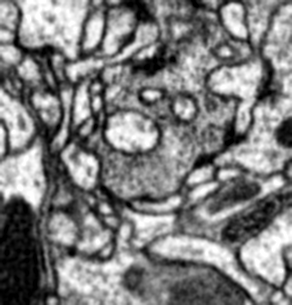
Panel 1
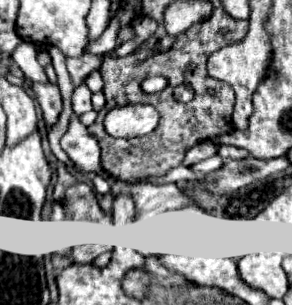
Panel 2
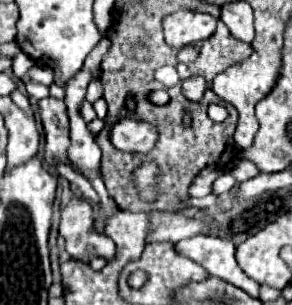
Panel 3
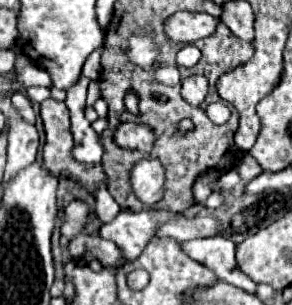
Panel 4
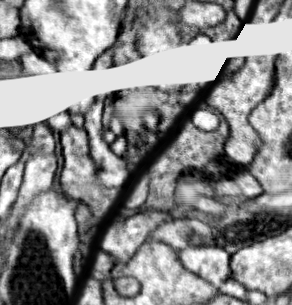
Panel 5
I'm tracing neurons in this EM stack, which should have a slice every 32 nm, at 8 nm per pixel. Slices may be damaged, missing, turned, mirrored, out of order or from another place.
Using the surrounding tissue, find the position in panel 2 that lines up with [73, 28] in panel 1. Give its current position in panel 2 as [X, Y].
[73, 22]

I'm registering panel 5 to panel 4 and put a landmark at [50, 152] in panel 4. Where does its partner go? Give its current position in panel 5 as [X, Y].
[68, 177]

